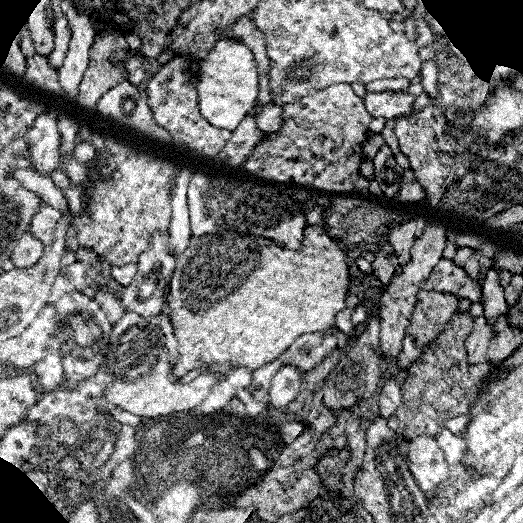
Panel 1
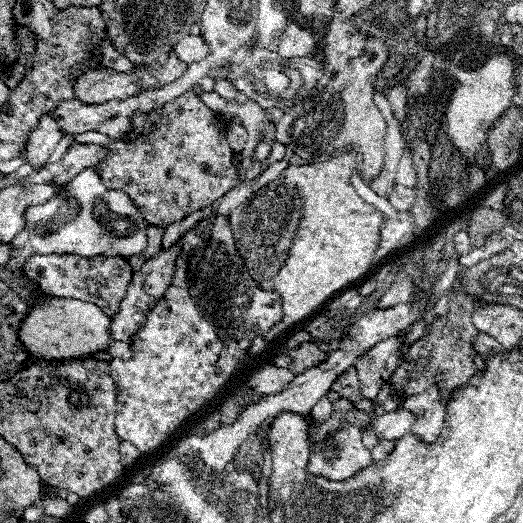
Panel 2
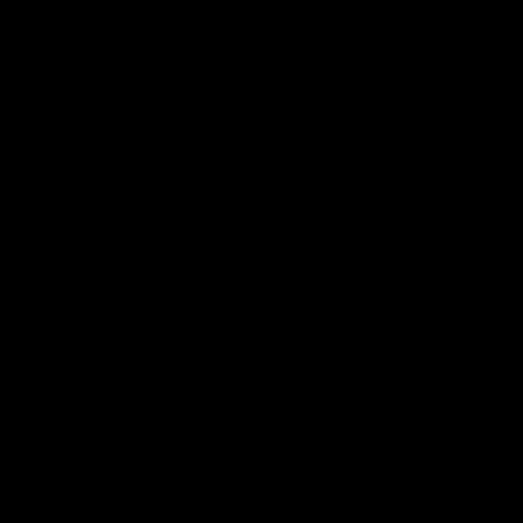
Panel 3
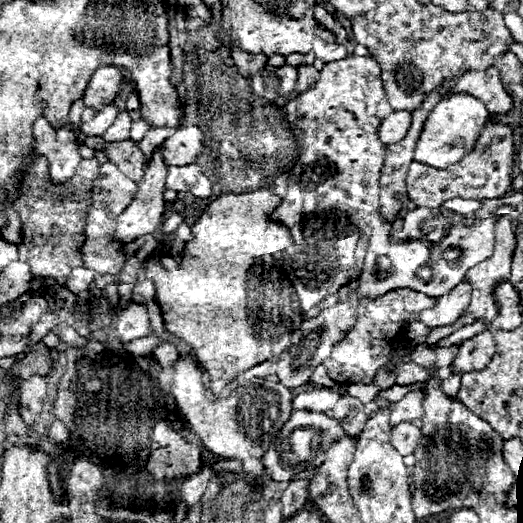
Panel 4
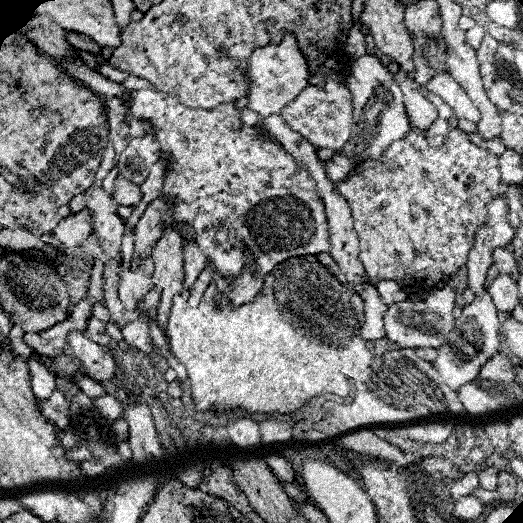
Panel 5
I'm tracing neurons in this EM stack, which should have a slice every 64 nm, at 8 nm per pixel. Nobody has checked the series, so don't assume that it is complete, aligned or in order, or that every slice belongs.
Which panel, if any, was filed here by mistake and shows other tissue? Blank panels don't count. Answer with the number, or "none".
none

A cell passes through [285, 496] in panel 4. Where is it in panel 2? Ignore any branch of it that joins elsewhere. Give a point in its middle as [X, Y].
[295, 41]

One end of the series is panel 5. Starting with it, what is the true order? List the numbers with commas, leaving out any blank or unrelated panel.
5, 2, 1, 4

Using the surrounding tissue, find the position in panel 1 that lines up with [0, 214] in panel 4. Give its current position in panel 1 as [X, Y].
[484, 424]

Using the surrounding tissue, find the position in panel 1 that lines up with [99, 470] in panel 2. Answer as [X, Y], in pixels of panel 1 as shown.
[372, 56]

